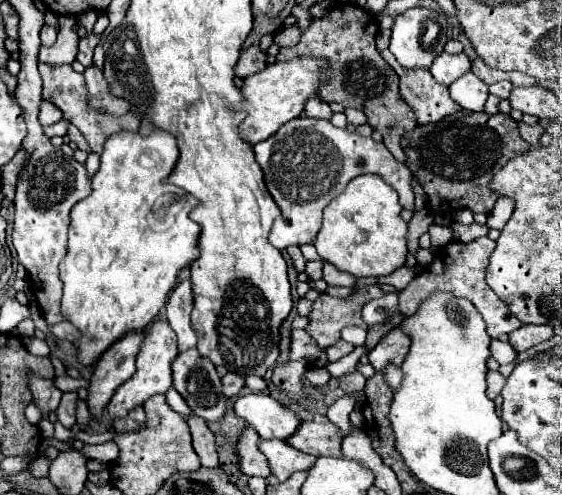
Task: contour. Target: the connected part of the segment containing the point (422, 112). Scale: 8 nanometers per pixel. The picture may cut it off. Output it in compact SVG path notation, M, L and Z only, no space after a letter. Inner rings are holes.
M383 51L381 55L399 75L401 99L413 109L419 125L441 121L459 111L457 103L449 97L449 89L437 83L429 69L405 69L397 63L391 51Z

